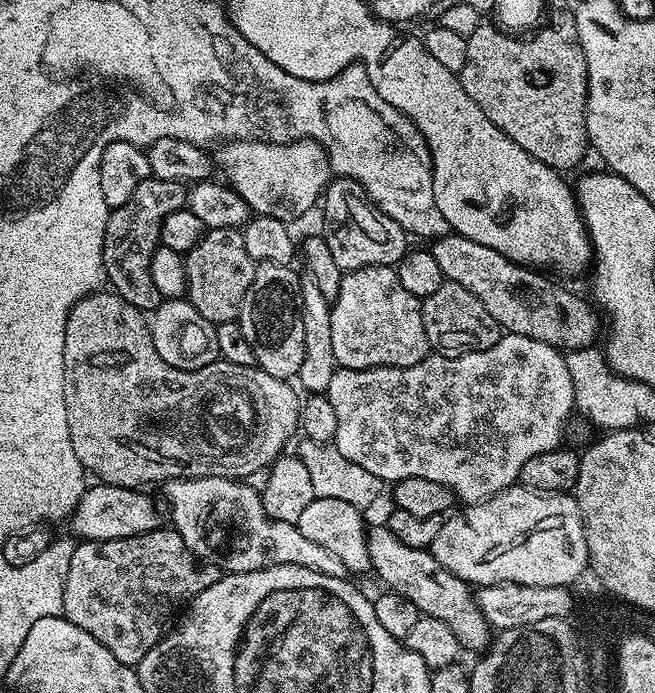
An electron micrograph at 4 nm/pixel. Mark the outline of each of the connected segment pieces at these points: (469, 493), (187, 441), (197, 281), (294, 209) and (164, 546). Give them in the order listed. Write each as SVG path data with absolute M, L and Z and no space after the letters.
M501 335L494 346L485 352L462 352L459 354L429 354L422 362L405 368L367 368L366 370L350 370L337 367L334 378L330 378L327 398L335 409L338 418L338 428L334 445L342 456L355 466L377 475L383 482L395 482L406 478L430 478L430 482L442 482L453 492L461 505L471 506L482 504L494 494L506 490L510 485L517 483L522 466L526 466L529 458L534 454L542 454L546 450L561 447L564 436L564 427L568 424L568 415L576 408L574 382L570 382L570 370L566 370L565 353L561 349L550 346L546 342L538 342L534 338L525 336Z
M101 290L86 295L68 312L66 322L66 346L64 347L64 397L66 398L66 414L70 422L70 442L74 442L74 454L78 454L78 462L82 462L85 473L96 475L97 481L105 484L117 484L123 488L143 489L144 484L152 484L155 480L167 482L193 476L225 476L238 480L251 474L254 470L269 467L277 456L285 451L288 439L298 432L300 424L301 401L296 401L297 389L287 380L279 380L266 374L259 366L238 366L223 358L210 366L202 366L193 372L178 370L162 358L158 358L158 350L154 350L152 329L145 313L135 308L130 302L123 300L112 290Z
M210 228L183 257L187 280L186 298L211 324L239 321L242 302L258 267L246 250L244 233L239 228Z
M229 140L214 152L214 164L224 171L227 183L236 189L255 215L285 222L300 220L321 203L324 189L334 173L328 155L316 140L295 140L289 144L271 144L257 140Z
M157 526L153 532L130 538L86 540L76 544L70 558L63 617L74 622L74 626L86 630L90 638L98 638L98 642L102 642L102 646L106 646L106 650L110 650L110 654L118 658L118 662L135 666L140 664L142 658L146 658L146 654L162 639L160 620L171 621L189 600L202 594L206 586L214 586L214 582L218 582L221 575L218 566L199 560L171 526Z

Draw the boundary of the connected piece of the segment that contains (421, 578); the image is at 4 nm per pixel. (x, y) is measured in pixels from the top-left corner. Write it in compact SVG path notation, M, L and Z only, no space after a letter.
M386 526L368 528L368 549L371 571L376 572L387 591L402 594L402 598L410 598L410 602L418 606L421 616L446 622L446 626L454 630L454 638L458 638L461 649L468 651L469 648L475 654L487 649L494 632L476 604L473 589L462 578L450 574L450 570L446 570L446 566L442 566L442 562L438 562L438 558L434 558L429 549L406 546L406 542L390 534Z

